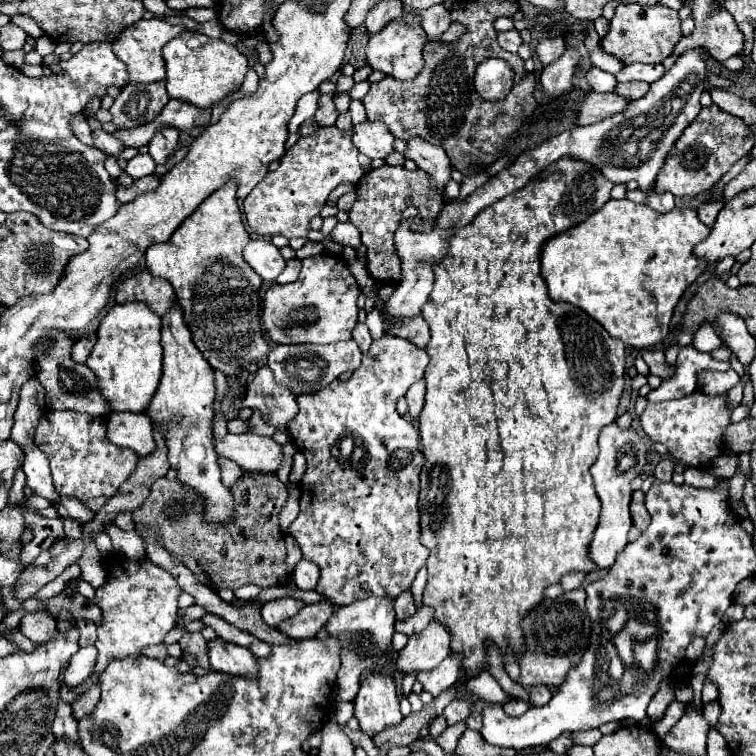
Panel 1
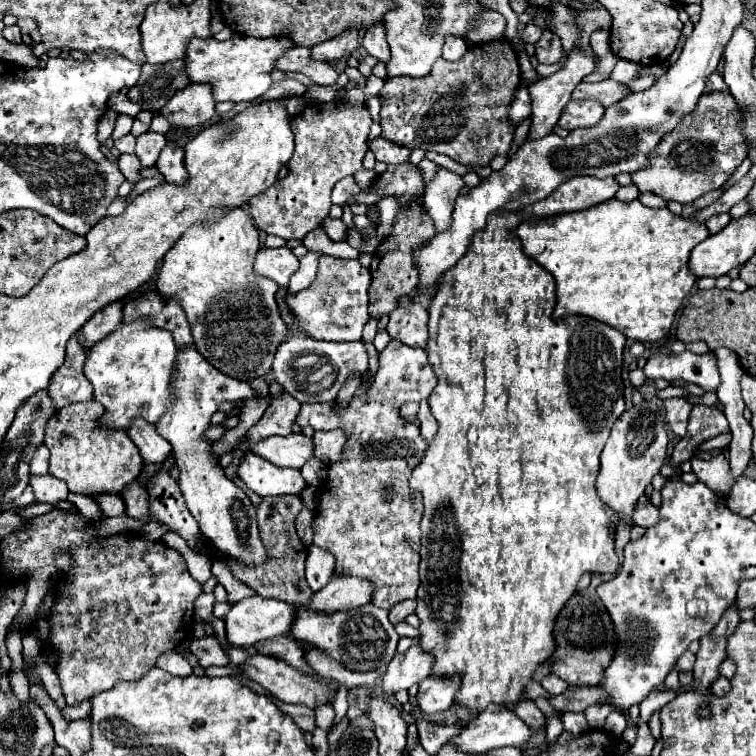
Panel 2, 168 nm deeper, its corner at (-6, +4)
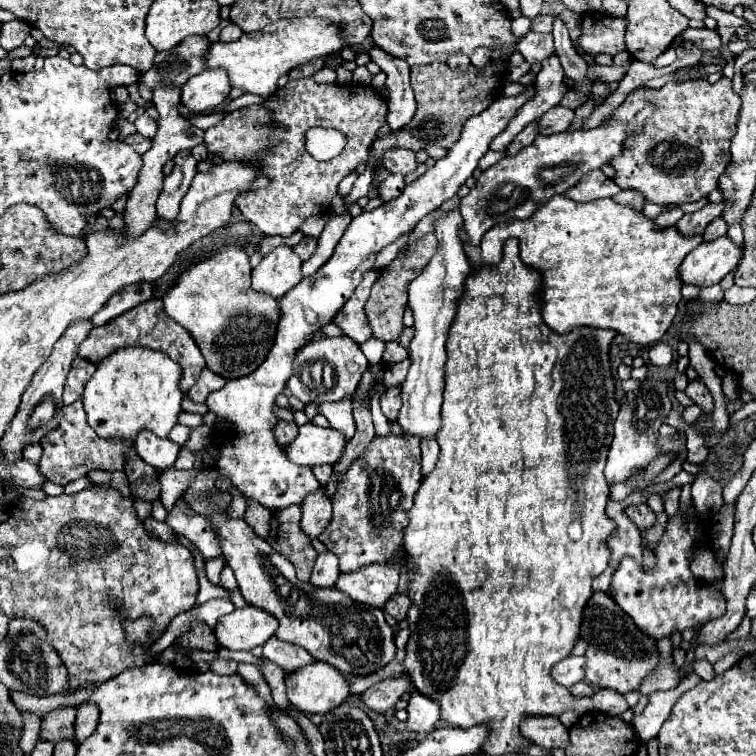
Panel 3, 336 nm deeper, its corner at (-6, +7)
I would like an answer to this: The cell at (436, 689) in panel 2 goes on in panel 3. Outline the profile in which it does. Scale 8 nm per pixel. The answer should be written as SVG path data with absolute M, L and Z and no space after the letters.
M413 691L407 705L407 713L407 729L415 733L427 733L439 721L439 703L421 695L419 691Z

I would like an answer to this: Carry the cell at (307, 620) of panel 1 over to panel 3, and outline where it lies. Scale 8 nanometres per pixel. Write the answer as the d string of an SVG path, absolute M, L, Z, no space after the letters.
M367 565L355 573L341 573L335 583L335 589L343 591L359 603L383 607L385 601L397 593L397 583L399 567Z

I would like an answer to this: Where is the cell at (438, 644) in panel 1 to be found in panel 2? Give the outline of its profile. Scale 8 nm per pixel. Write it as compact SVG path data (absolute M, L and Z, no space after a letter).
M413 644L407 652L395 654L385 676L381 678L381 690L385 696L409 690L427 678L427 670L431 670L431 658L419 650L419 644Z

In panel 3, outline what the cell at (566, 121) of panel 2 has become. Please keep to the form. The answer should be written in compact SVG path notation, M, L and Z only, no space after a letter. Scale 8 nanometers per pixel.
M553 107L549 109L541 119L539 119L539 133L541 135L551 135L551 133L561 133L567 131L569 125L575 119L575 111L567 109L567 107Z

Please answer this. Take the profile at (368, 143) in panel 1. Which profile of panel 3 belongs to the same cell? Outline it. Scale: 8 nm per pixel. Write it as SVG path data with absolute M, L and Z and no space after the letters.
M387 149L383 153L383 167L389 169L391 173L401 173L407 175L417 167L415 163L415 153L409 149Z

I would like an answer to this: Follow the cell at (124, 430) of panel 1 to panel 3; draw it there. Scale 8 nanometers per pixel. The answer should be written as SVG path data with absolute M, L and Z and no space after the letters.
M139 431L135 439L135 451L151 467L167 469L167 467L173 467L179 455L179 445L173 443L171 439L159 439L151 431Z

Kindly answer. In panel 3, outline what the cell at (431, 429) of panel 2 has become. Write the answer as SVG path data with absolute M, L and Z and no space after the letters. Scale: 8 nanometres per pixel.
M423 439L421 441L421 451L423 451L423 459L421 459L421 473L423 477L431 473L431 469L435 467L437 455L439 455L439 445L435 439Z

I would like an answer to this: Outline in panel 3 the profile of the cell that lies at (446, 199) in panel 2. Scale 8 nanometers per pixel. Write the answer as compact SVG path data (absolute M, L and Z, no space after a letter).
M449 211L435 221L435 235L439 239L439 249L423 269L423 273L409 285L409 307L415 317L415 339L409 345L411 367L407 379L401 383L401 399L403 407L399 411L399 425L403 427L403 435L415 435L419 439L435 437L441 427L441 401L445 387L445 341L455 317L457 299L463 293L463 281L471 273L471 263L463 251L463 243L459 239L459 229L463 225L459 211Z

